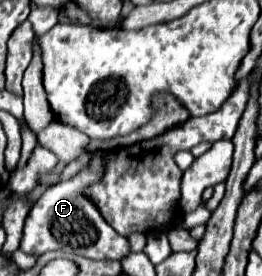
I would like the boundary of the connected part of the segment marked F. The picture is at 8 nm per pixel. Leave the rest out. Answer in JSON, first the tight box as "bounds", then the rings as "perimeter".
{"bounds":[20,150,130,260],"perimeter":[[[96,150],[90,152],[90,162],[72,178],[50,186],[42,198],[34,204],[30,210],[24,230],[22,230],[22,240],[20,240],[20,250],[26,254],[40,256],[50,250],[62,250],[78,256],[86,256],[92,260],[120,260],[124,258],[130,248],[124,236],[120,236],[100,214],[98,206],[86,196],[86,188],[98,184],[98,180],[104,178],[106,174],[106,150]]]}

